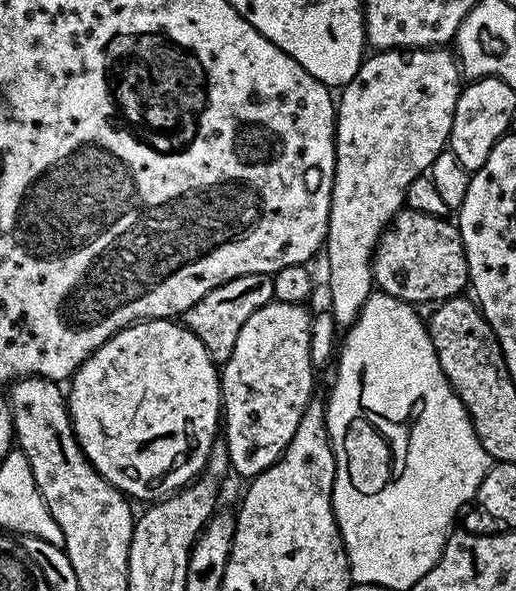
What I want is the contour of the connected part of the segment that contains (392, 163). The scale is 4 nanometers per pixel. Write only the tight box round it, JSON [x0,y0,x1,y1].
[323,47,463,329]

